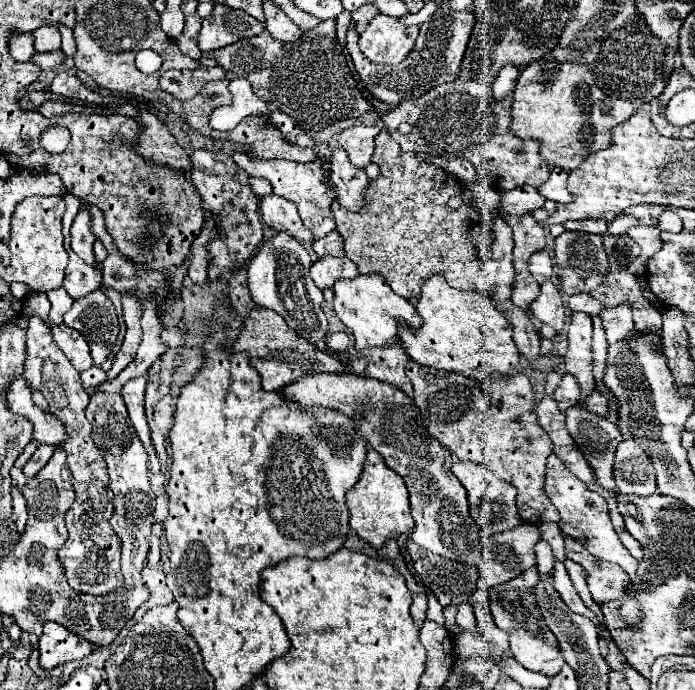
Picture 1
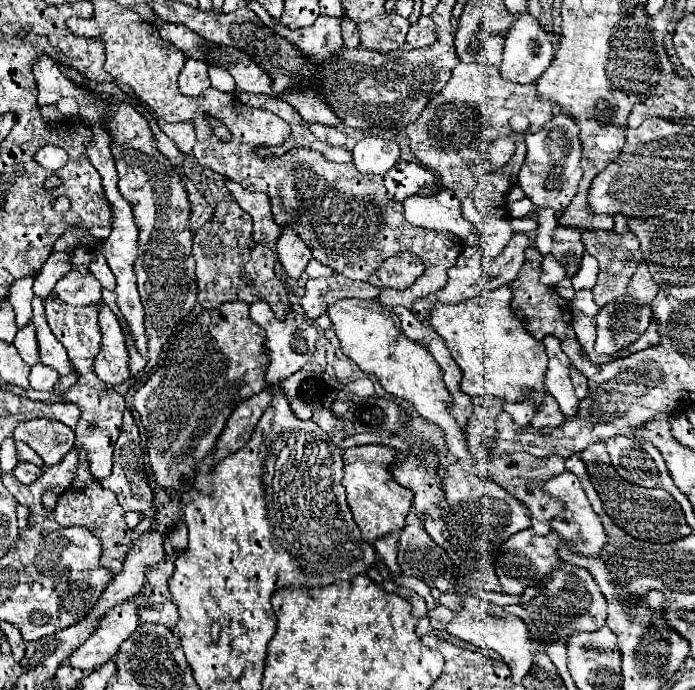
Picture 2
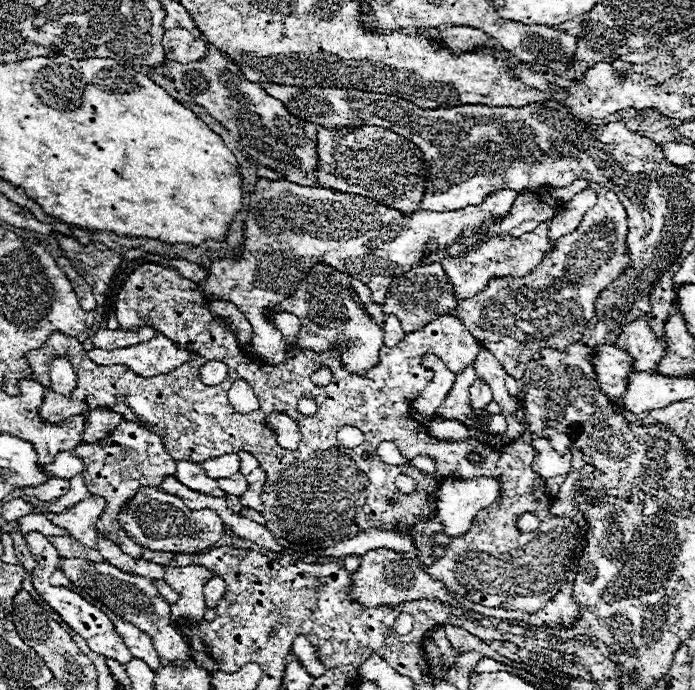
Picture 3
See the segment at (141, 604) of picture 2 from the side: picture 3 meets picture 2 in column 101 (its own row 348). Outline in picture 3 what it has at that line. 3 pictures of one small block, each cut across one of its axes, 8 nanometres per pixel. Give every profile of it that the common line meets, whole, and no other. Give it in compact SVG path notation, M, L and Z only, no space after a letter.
M638 318L636 322L630 322L628 326L624 326L616 346L632 354L634 370L638 372L656 368L666 354L664 342L660 342L660 338L652 332L646 318Z

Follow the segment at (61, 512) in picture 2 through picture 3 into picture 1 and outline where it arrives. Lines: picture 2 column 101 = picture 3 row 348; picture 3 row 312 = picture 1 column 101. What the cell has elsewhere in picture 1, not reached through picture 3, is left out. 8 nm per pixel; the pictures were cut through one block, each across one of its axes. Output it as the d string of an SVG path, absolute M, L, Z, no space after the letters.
M32 316L28 326L28 340L26 340L26 362L24 362L24 378L30 382L32 388L40 390L46 398L48 408L56 414L64 428L66 440L62 448L68 454L68 466L74 476L72 488L76 494L74 504L66 512L66 528L68 540L58 550L58 560L64 568L64 576L68 584L84 594L108 594L116 588L124 586L124 576L120 570L120 538L110 526L110 516L114 512L112 506L112 490L110 478L106 470L106 462L102 452L92 442L92 426L84 416L84 408L88 406L90 396L82 388L78 370L68 362L62 350L52 342L50 326L44 324L40 318Z

